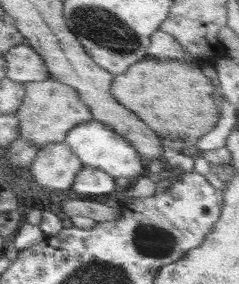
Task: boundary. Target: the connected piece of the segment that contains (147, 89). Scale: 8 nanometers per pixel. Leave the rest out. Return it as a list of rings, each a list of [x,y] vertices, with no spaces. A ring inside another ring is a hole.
[[[144,59],[130,66],[124,75],[113,79],[111,94],[124,107],[132,109],[160,139],[170,141],[172,147],[181,152],[208,133],[220,119],[220,107],[216,107],[216,87],[210,79],[194,67],[196,63],[184,61],[158,61]],[[132,89],[136,95],[132,95]]]

